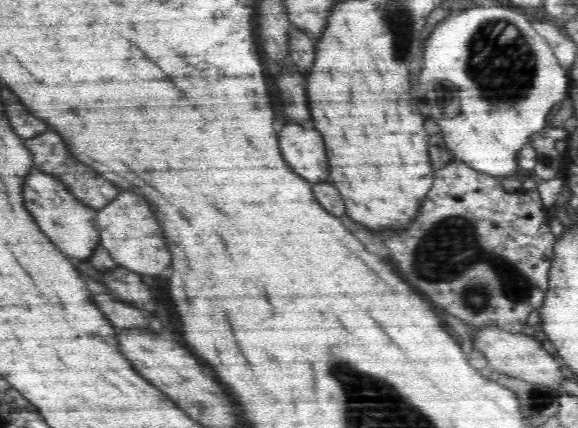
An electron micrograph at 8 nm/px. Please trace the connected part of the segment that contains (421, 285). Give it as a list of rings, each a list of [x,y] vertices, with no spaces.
[[[453,159],[445,167],[434,171],[433,185],[430,186],[429,193],[422,199],[418,207],[418,213],[414,215],[411,225],[407,227],[393,230],[393,237],[383,235],[385,245],[389,247],[393,259],[399,265],[399,271],[403,275],[403,279],[415,287],[417,291],[421,291],[429,301],[437,303],[439,307],[445,307],[445,311],[457,319],[461,319],[467,325],[495,325],[508,331],[509,333],[524,333],[530,331],[527,319],[533,311],[537,311],[537,305],[541,305],[542,299],[545,297],[545,285],[549,277],[550,261],[552,260],[552,250],[554,245],[554,235],[549,228],[548,222],[551,210],[546,208],[541,201],[540,193],[537,191],[515,191],[507,192],[501,186],[501,177],[493,177],[489,173],[481,173],[473,167],[467,165],[464,161]]]

